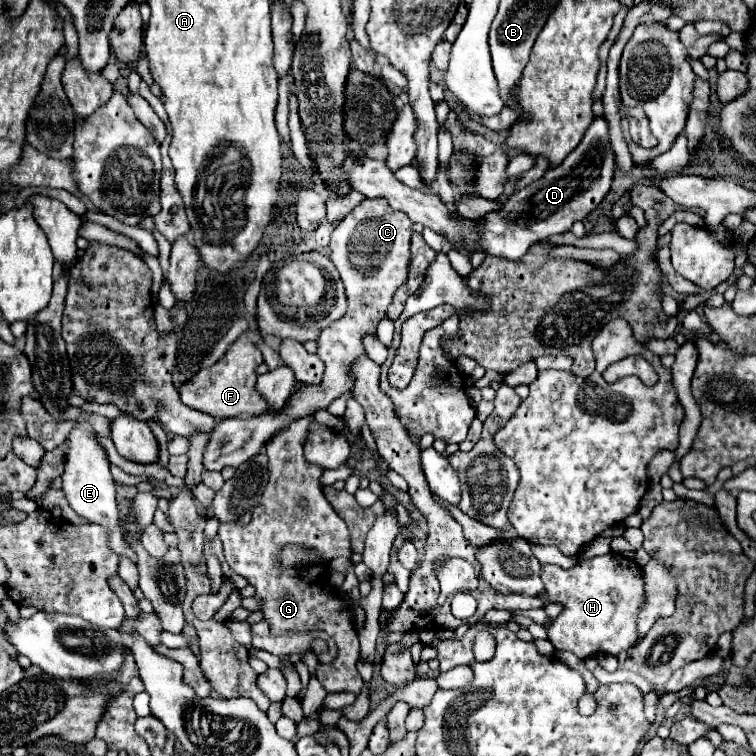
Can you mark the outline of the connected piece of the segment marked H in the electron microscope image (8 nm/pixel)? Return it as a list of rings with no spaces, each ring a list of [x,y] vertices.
[[[608,552],[564,570],[560,566],[542,566],[542,582],[550,602],[564,606],[562,614],[548,630],[548,640],[556,650],[574,652],[578,658],[620,654],[636,642],[636,614],[644,600],[644,578],[640,566],[618,554]]]

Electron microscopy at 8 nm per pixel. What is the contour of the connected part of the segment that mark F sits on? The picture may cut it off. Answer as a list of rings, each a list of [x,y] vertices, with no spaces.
[[[248,332],[240,334],[238,340],[230,344],[226,354],[210,368],[202,368],[190,382],[182,384],[178,388],[180,400],[194,410],[206,412],[214,416],[216,420],[224,418],[244,418],[244,416],[254,416],[262,414],[266,410],[264,400],[256,394],[256,368],[262,364],[262,352],[258,346],[248,338]]]

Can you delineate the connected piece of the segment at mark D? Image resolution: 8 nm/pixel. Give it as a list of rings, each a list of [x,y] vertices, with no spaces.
[[[594,118],[582,142],[570,152],[568,158],[564,158],[560,166],[548,170],[540,180],[532,182],[530,186],[514,192],[498,210],[488,212],[480,220],[462,216],[454,218],[448,206],[440,200],[440,196],[436,196],[434,192],[424,194],[420,190],[408,188],[400,180],[396,180],[394,172],[380,160],[372,160],[368,156],[346,156],[342,172],[348,178],[350,190],[356,190],[366,198],[386,198],[394,210],[406,212],[412,222],[418,222],[438,234],[444,234],[454,246],[454,250],[458,244],[464,244],[470,254],[482,252],[486,256],[518,260],[526,254],[532,244],[552,234],[568,232],[576,220],[584,220],[604,200],[616,172],[616,160],[610,146],[610,128],[606,118]]]

